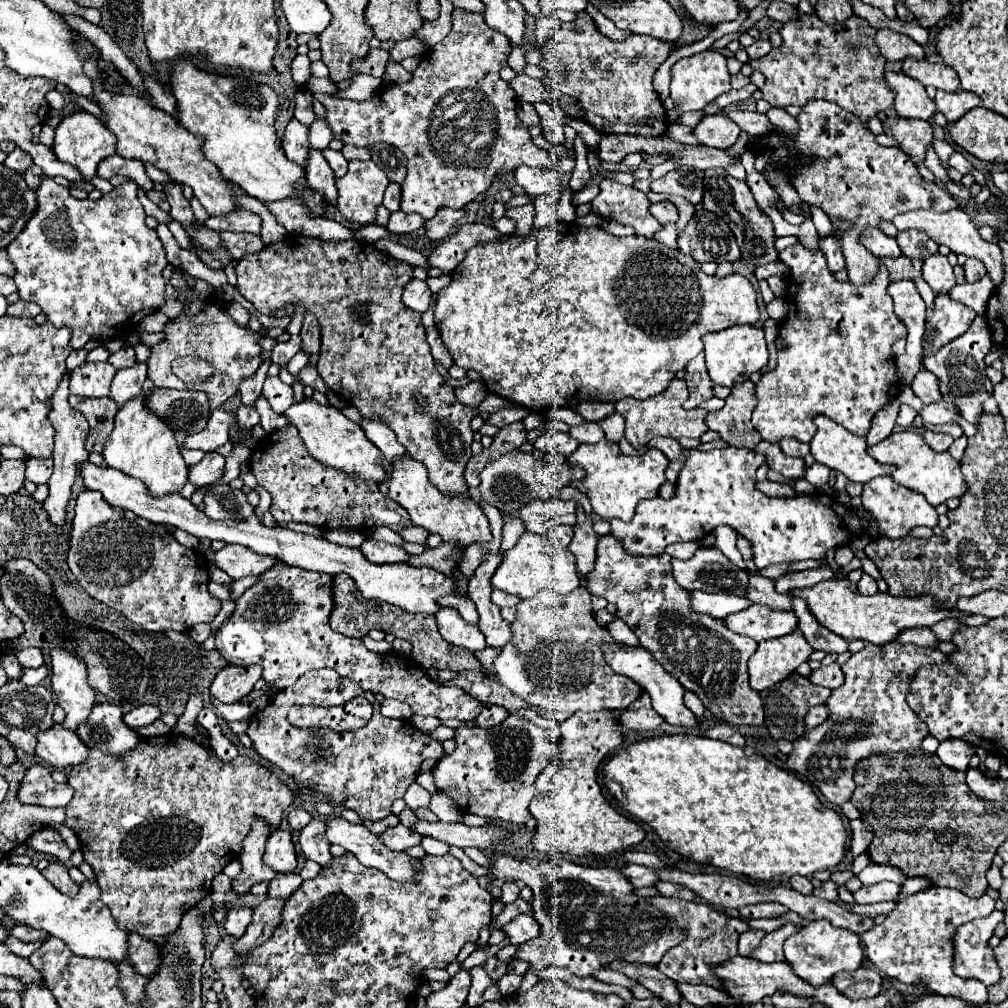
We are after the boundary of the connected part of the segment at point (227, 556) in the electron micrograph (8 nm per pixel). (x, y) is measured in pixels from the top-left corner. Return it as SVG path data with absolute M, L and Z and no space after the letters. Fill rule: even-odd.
M225 544L225 548L221 548L219 552L211 550L211 556L207 556L207 562L213 562L231 578L239 580L251 574L267 572L277 560L275 556L251 552L251 548L243 548L241 544Z

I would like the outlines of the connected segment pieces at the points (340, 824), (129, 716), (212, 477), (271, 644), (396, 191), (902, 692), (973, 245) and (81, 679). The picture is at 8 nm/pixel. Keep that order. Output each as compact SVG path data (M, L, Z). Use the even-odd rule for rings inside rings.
M337 816L337 818L325 818L325 822L327 822L327 830L325 830L327 840L329 840L331 844L339 844L339 846L343 846L347 852L355 854L357 860L359 860L363 866L379 868L379 870L385 872L389 878L399 880L399 882L411 880L411 878L415 876L415 872L419 870L413 858L409 858L405 852L393 852L393 850L385 848L385 846L379 842L377 834L369 832L363 824L351 824L351 822L347 822L345 818L339 818L339 816Z
M143 704L143 706L139 706L139 708L131 710L131 712L127 712L127 714L123 716L123 720L125 720L125 724L127 724L129 728L143 728L143 726L153 724L159 716L161 716L159 708L155 708L153 704Z
M217 452L205 454L203 460L195 466L189 466L189 482L193 482L197 488L211 484L223 476L225 470L225 458Z
M277 562L235 602L235 612L217 632L217 650L229 664L259 664L263 678L279 690L291 686L305 672L325 666L357 682L367 692L407 702L415 714L437 716L441 720L473 720L479 716L483 702L461 688L437 686L423 668L401 656L393 656L395 652L375 654L367 650L361 640L333 632L329 626L333 606L331 582L331 576L323 576L321 572Z
M391 182L385 190L385 198L383 198L383 206L389 212L399 212L401 210L401 186Z
M887 642L883 646L867 644L861 652L853 654L841 666L845 684L833 690L827 700L829 718L793 740L793 752L787 760L789 770L817 786L831 804L843 806L849 802L855 790L853 772L857 762L873 754L919 748L929 736L925 722L909 708L905 698L915 672L939 660L945 660L945 654L939 650L899 642Z
M913 210L913 212L897 216L897 230L911 230L911 228L927 232L937 244L945 244L955 254L965 254L965 256L979 258L985 264L987 274L991 276L995 288L999 288L1003 284L1003 256L1001 256L999 244L983 240L979 236L977 228L973 226L971 218L965 212L961 212L961 210L949 210L949 212L939 214L939 212L931 212L931 210Z
M51 648L51 684L55 700L67 714L61 726L75 732L95 706L95 690L87 684L83 660L63 648Z

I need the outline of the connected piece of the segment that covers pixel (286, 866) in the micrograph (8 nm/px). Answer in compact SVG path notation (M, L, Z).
M275 830L267 840L263 862L275 872L293 872L297 868L297 854L291 842L291 832Z

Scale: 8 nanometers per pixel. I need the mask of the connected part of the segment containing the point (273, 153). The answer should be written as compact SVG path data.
M181 60L173 68L173 96L177 98L177 110L181 118L181 126L187 128L191 134L203 138L203 154L221 170L223 178L229 182L235 182L241 186L249 196L255 196L263 202L273 202L281 198L289 198L297 194L297 188L305 188L305 204L309 206L313 216L323 216L323 196L319 192L313 192L307 186L305 174L297 164L291 164L283 156L283 148L275 136L275 112L277 112L277 94L263 84L253 84L243 78L231 78L231 76L215 76L197 70L191 62Z

